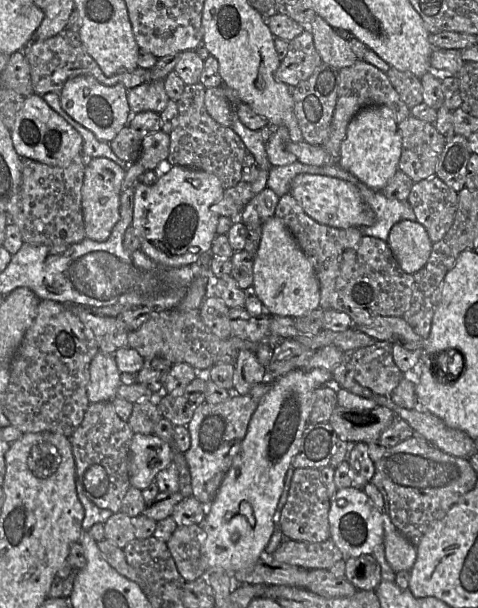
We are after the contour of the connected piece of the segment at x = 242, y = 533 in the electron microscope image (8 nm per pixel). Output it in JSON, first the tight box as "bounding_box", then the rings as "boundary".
{"bounding_box":[202,368,343,575],"boundary":[[[297,368],[271,381],[269,391],[251,417],[246,435],[230,469],[207,507],[207,515],[202,524],[202,556],[205,559],[206,570],[223,570],[232,575],[252,567],[260,559],[276,528],[273,518],[284,489],[285,477],[293,458],[299,452],[303,432],[309,423],[314,392],[320,386],[327,386],[335,391],[343,389],[337,388],[333,373],[324,368],[309,371]]]}

